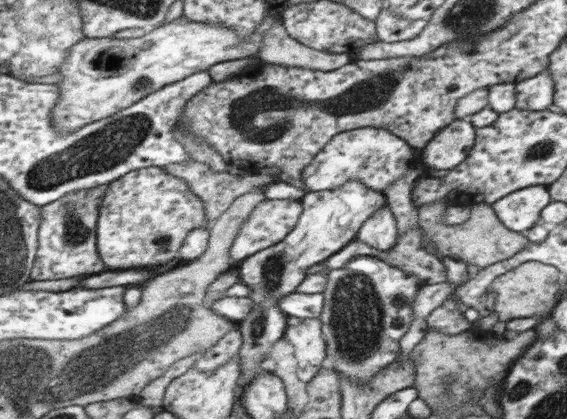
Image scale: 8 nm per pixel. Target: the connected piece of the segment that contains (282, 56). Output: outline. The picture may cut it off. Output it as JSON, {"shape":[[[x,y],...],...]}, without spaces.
{"shape":[[[277,24],[269,36],[265,36],[265,44],[259,52],[259,60],[267,64],[283,64],[283,66],[297,66],[297,68],[311,68],[311,70],[337,70],[349,64],[349,56],[345,54],[327,54],[313,50],[305,44],[295,42],[285,34],[285,28]]]}

